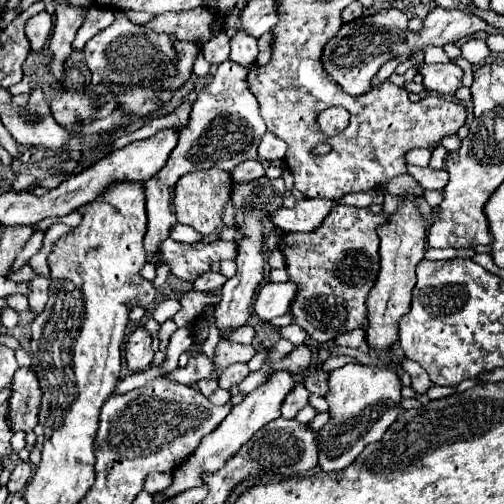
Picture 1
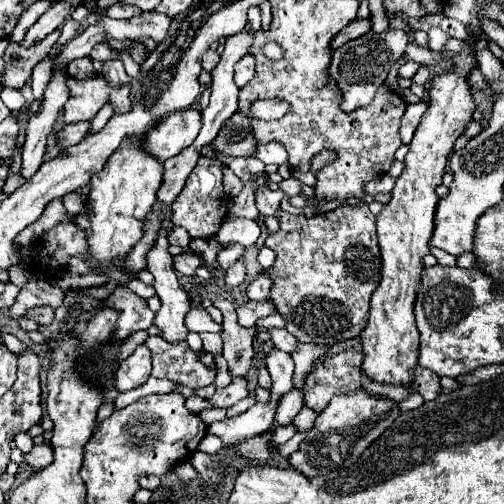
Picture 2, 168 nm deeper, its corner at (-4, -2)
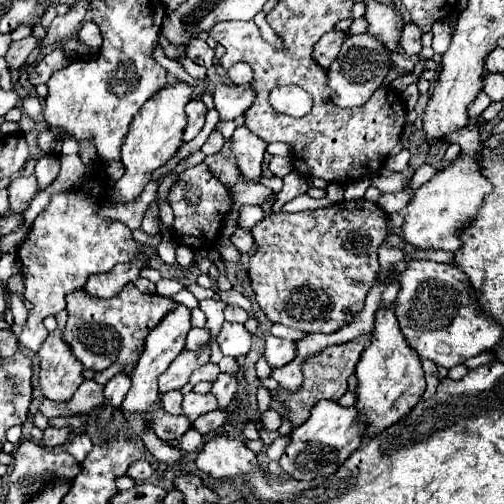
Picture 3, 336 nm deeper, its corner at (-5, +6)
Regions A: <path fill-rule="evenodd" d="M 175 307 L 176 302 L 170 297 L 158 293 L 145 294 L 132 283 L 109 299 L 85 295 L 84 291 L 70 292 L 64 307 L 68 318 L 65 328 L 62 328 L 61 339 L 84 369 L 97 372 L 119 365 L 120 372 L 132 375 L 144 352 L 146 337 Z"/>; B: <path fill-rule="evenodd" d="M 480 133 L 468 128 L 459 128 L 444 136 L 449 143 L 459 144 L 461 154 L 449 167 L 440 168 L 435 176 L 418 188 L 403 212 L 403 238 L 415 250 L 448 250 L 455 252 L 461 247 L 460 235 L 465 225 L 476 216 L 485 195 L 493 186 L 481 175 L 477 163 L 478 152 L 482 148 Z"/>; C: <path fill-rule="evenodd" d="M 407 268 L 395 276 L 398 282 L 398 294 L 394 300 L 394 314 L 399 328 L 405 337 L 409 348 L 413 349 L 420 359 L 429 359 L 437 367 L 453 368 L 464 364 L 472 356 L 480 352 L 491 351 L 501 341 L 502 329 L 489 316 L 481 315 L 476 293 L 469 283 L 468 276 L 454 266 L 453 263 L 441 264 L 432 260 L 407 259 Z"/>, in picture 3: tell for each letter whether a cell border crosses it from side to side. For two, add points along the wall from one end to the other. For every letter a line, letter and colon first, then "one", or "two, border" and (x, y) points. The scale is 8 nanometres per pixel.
A: one
B: one
C: one

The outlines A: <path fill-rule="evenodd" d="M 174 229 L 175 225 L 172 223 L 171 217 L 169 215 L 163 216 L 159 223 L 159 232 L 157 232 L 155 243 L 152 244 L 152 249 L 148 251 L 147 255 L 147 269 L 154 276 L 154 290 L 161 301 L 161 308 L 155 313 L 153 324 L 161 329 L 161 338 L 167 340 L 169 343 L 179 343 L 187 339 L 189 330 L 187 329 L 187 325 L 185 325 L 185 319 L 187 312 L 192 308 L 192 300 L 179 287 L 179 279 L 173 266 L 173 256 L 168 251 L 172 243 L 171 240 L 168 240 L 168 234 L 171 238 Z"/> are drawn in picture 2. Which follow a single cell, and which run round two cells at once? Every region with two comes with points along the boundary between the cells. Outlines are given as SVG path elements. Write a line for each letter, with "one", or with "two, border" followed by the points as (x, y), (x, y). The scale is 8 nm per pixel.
A: one

